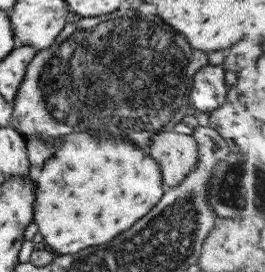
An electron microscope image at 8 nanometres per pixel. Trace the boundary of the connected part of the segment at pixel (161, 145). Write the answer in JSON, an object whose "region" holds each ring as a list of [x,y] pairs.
{"region":[[[175,131],[153,134],[149,157],[159,165],[163,185],[174,188],[197,164],[197,143],[191,135]]]}

